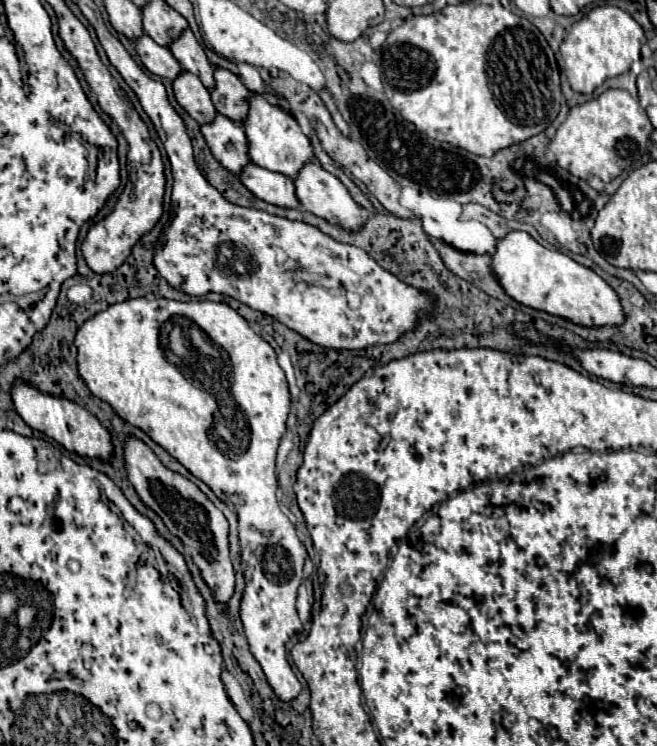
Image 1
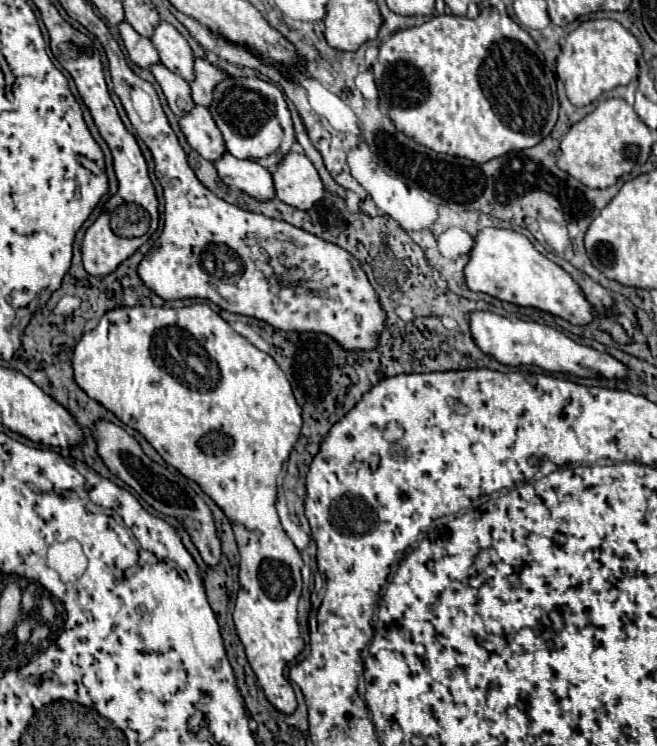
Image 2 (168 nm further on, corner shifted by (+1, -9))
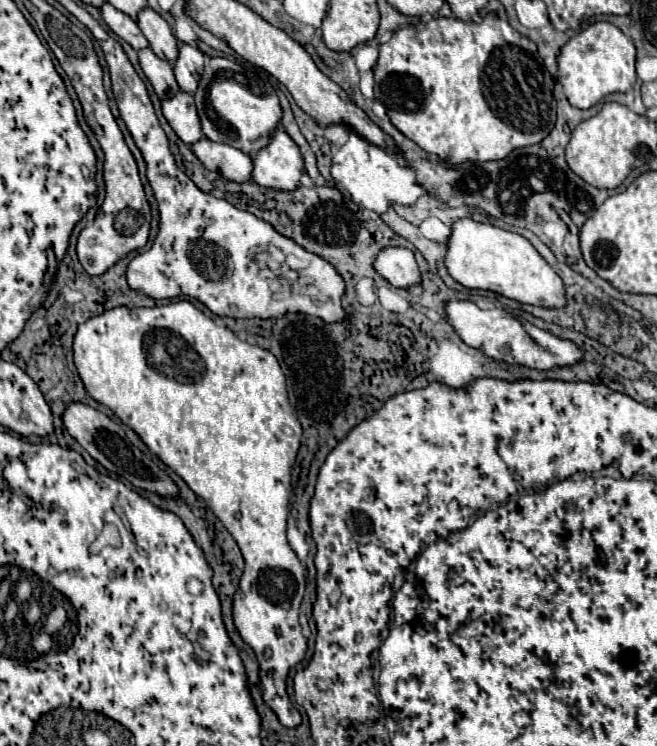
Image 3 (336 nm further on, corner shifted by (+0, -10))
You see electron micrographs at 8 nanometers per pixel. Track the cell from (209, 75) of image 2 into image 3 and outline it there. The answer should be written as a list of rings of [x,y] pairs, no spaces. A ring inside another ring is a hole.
[[[179,43],[177,51],[179,51],[177,59],[173,61],[175,79],[183,91],[193,93],[199,83],[199,75],[203,73],[205,55],[197,47],[187,45],[187,43]]]

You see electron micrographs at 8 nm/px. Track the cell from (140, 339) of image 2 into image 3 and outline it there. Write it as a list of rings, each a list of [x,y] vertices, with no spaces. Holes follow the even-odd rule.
[[[177,301],[177,303],[163,305],[163,307],[153,307],[153,309],[149,309],[149,307],[141,307],[141,309],[115,307],[111,311],[97,315],[97,317],[91,317],[83,325],[79,325],[79,329],[77,329],[75,343],[73,343],[73,361],[75,361],[75,367],[79,371],[79,377],[85,383],[87,393],[95,401],[109,407],[127,427],[131,427],[141,437],[141,441],[151,449],[151,453],[155,453],[167,467],[171,467],[189,485],[189,489],[207,503],[207,507],[215,513],[215,517],[225,525],[225,529],[237,541],[237,545],[245,557],[245,571],[243,571],[243,577],[239,583],[239,591],[233,597],[233,621],[235,621],[235,627],[237,627],[241,639],[257,655],[257,661],[261,667],[261,683],[263,683],[265,703],[275,711],[281,725],[285,725],[289,729],[297,727],[301,723],[301,715],[293,707],[293,703],[285,691],[285,679],[289,675],[289,669],[293,665],[297,665],[305,657],[305,651],[307,651],[307,639],[303,637],[301,625],[299,625],[299,607],[301,607],[303,593],[305,593],[305,569],[301,573],[301,561],[297,559],[295,551],[287,543],[287,513],[289,513],[287,507],[289,507],[289,497],[291,497],[291,465],[295,463],[295,455],[299,449],[301,427],[299,427],[299,421],[295,419],[295,411],[287,399],[285,375],[283,375],[275,355],[261,349],[259,345],[249,345],[249,343],[241,341],[227,327],[215,325],[213,319],[209,319],[203,311],[199,311],[189,301]]]

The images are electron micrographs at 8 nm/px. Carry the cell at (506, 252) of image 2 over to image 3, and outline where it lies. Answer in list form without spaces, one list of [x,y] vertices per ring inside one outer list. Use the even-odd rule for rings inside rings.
[[[471,217],[457,219],[447,239],[445,267],[467,289],[485,289],[539,307],[563,307],[563,281],[559,275],[547,267],[547,261],[525,237],[501,227],[477,223]]]

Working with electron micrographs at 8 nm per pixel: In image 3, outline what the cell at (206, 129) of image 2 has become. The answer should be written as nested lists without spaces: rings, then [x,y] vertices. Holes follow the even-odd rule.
[[[177,91],[175,95],[161,99],[161,111],[181,141],[191,145],[195,143],[195,139],[203,139],[203,131],[199,127],[199,115],[195,111],[191,93]]]

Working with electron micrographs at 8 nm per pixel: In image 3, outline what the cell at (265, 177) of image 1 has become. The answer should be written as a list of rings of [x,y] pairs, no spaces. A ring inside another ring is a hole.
[[[207,137],[189,147],[209,171],[217,171],[237,183],[245,183],[251,179],[251,157],[247,153],[231,145],[211,141]]]

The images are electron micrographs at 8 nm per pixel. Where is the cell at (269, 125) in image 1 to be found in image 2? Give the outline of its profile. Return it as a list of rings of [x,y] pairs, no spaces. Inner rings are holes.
[[[224,74],[224,80],[216,86],[214,94],[214,102],[208,110],[226,138],[228,152],[240,160],[254,160],[266,170],[276,168],[296,142],[294,124],[282,92],[274,84],[258,78],[234,80],[232,76]]]

